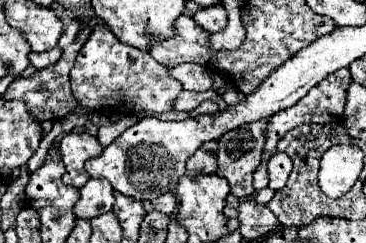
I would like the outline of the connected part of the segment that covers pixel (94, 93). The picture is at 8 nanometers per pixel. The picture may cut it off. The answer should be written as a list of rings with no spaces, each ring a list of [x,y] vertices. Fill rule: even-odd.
[[[96,27],[70,69],[70,87],[78,103],[102,115],[136,111],[164,113],[172,111],[172,103],[182,91],[180,83],[168,75],[168,69],[154,61],[148,51],[134,49],[118,41],[108,27]]]

